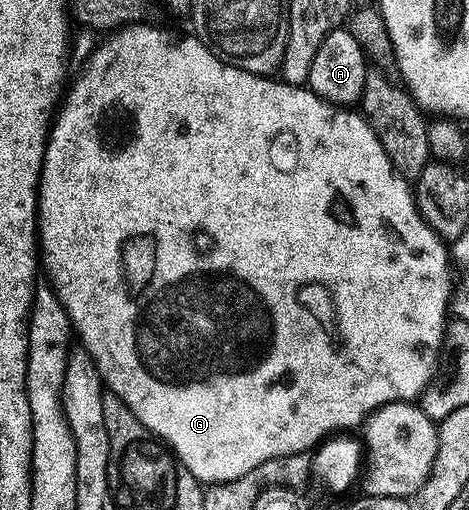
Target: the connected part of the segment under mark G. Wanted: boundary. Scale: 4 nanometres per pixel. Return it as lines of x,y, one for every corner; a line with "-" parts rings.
124,24
112,29
104,37
108,38
88,56
79,79
75,83
74,81
70,83
54,115
47,136
37,195
37,246
41,251
41,270
42,273
47,273
46,281
59,297
59,303
69,316
74,337
78,341
79,338
83,341
80,342
82,349
86,350
88,356
95,361
104,387
126,404
129,412
133,412
133,416
141,420
141,424
150,434
154,434
160,442
169,447
179,463
189,468
189,472
193,472
193,476
200,484
228,482
245,476
245,472
253,472
253,468
257,468
257,464
265,464
265,460
314,451
328,436
336,432
350,431
347,430
350,426
358,427
368,414
380,410
385,404
418,399
436,373
437,359
443,345
443,327
449,321
451,295
449,250
444,239
433,233
429,224
423,222
419,211
415,209
415,195
408,179
401,177
391,167
389,156
385,156
385,148
381,148
381,140
377,140
373,128
369,128
362,113
325,102
306,85
291,86
278,77
255,74
251,70
244,70
241,66
234,66
226,58
220,58
212,52
201,39
195,37
194,33
174,34
171,30
147,25

